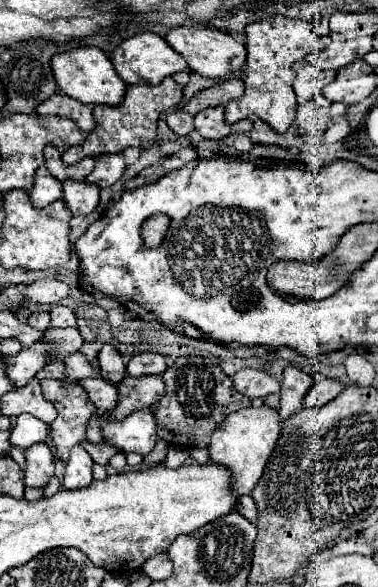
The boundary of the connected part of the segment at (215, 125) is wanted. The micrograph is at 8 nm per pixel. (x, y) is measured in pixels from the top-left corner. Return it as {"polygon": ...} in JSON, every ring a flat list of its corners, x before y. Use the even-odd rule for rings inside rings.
{"polygon":[[223,106,207,108,195,116,195,128,205,140,223,140,235,132,249,132,253,126,251,120,239,120,235,124,227,124,223,120]]}

